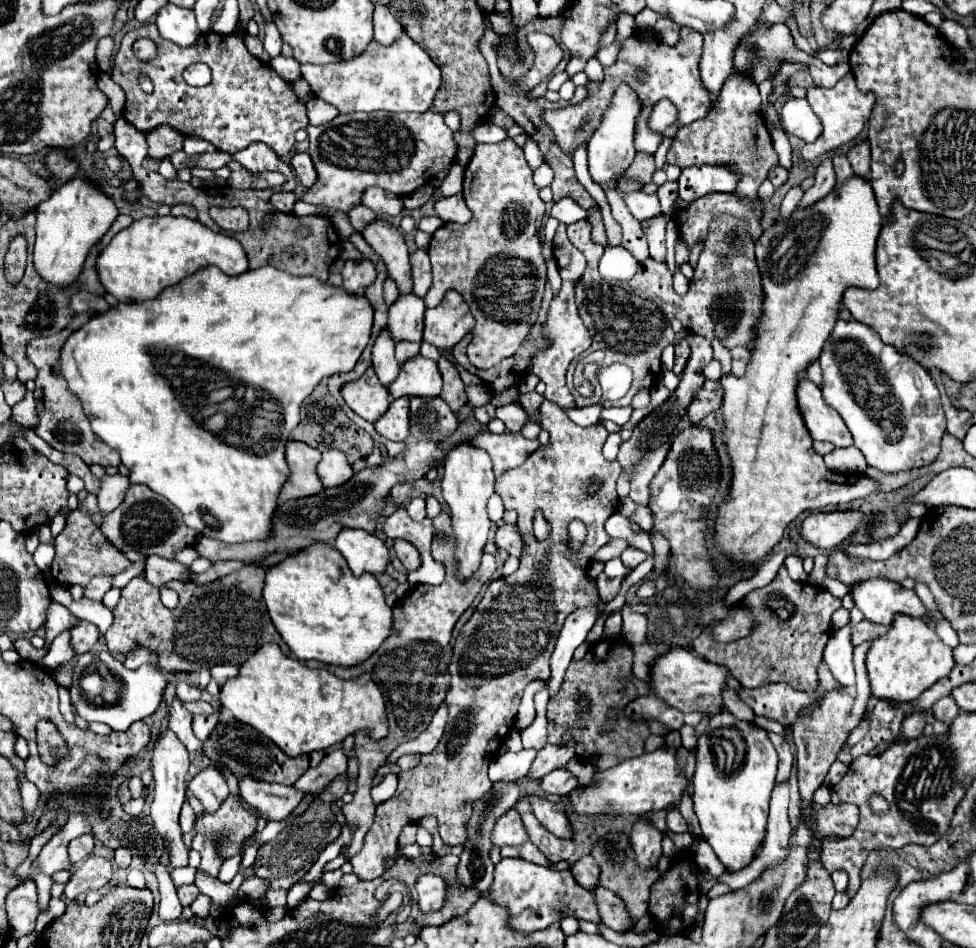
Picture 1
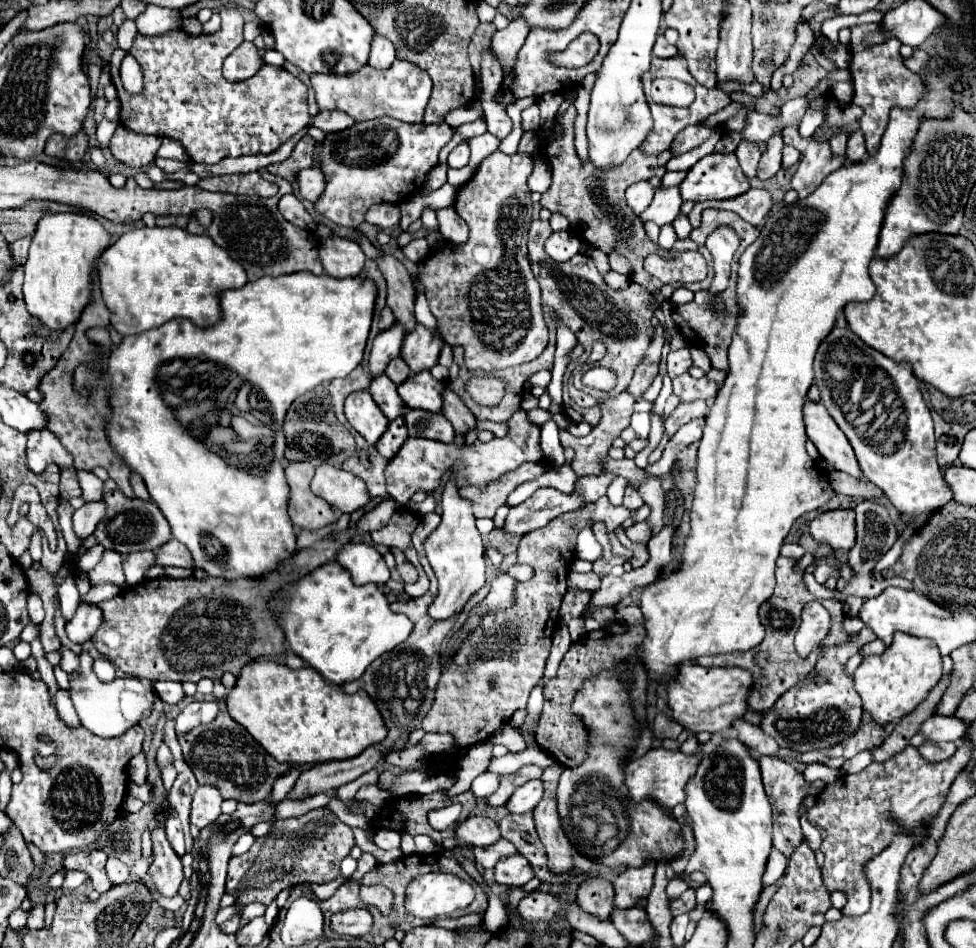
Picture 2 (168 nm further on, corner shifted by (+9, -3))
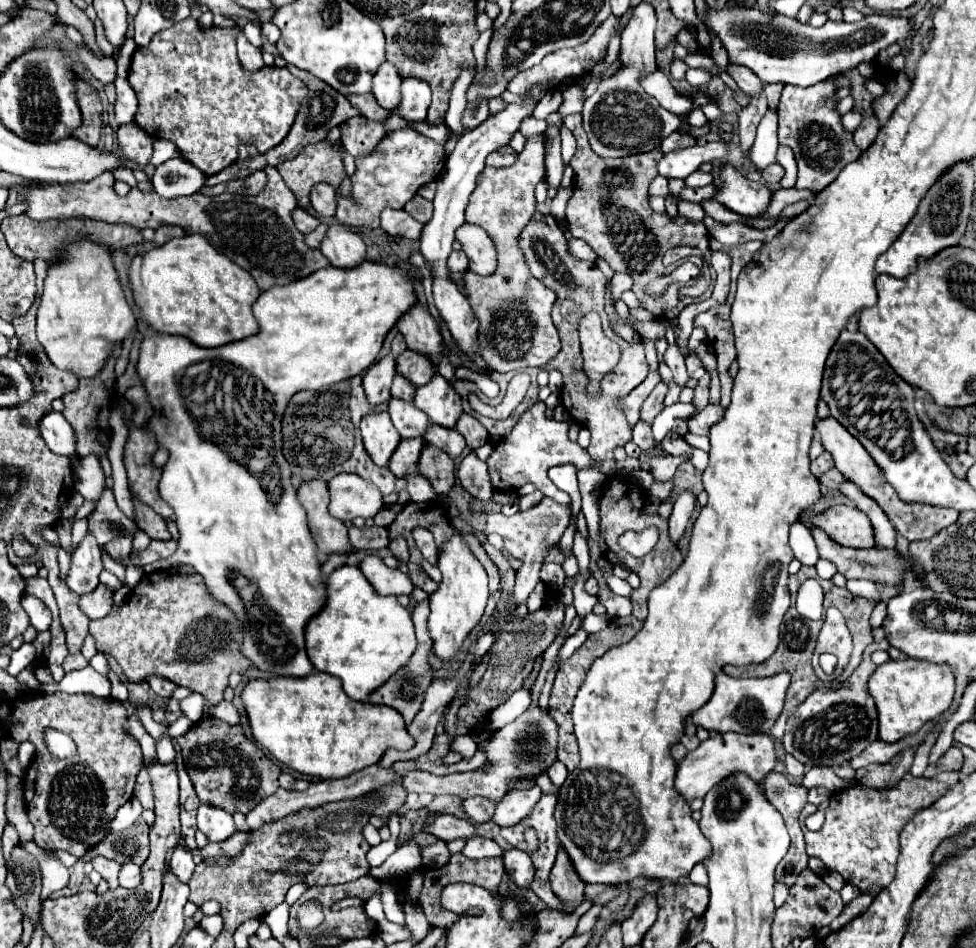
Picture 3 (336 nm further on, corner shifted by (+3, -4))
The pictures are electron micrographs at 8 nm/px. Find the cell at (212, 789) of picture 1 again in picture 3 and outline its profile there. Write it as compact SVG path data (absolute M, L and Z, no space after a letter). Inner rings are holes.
M201 805L197 809L197 827L209 841L225 841L235 833L233 817L223 809L215 809L215 805Z

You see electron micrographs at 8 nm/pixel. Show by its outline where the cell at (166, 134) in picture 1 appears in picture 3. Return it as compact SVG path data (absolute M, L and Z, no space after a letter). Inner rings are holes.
M135 123L121 125L117 131L117 141L119 141L119 149L129 161L143 167L151 161L153 137L143 133L143 129L139 129Z

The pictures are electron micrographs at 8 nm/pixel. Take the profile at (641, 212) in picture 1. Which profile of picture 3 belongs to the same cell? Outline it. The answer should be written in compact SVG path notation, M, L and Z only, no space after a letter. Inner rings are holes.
M655 177L653 183L649 185L649 197L667 197L669 195L669 187L667 187L667 179L665 177Z

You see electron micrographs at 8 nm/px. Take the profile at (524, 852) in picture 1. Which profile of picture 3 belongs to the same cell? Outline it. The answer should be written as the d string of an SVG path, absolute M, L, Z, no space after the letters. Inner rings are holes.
M471 837L465 843L465 849L461 851L465 857L471 859L483 859L483 857L501 857L503 849L497 841L485 839L485 837Z

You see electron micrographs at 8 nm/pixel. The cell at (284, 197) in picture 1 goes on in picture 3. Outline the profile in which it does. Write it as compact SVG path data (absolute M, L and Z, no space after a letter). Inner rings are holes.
M295 209L293 211L293 221L295 221L295 227L301 231L301 233L311 233L311 231L315 231L317 229L317 225L319 225L319 219L317 217L313 217L313 215L309 215L307 211L303 211L303 209Z

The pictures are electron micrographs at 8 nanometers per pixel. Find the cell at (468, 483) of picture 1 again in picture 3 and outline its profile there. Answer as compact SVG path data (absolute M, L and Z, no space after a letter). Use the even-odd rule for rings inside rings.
M461 535L449 537L439 547L439 571L443 573L443 581L439 583L439 589L429 595L429 633L433 639L433 653L441 659L451 659L461 649L467 633L479 623L489 599L489 587L483 565L475 559Z

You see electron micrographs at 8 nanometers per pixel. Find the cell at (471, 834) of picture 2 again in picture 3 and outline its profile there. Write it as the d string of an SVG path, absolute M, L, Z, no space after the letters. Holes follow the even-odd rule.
M439 815L435 819L435 823L427 829L429 833L437 835L439 839L443 841L453 841L453 839L467 839L467 837L473 837L477 835L477 827L471 825L471 821L467 819L459 819L459 817L453 817L453 815Z

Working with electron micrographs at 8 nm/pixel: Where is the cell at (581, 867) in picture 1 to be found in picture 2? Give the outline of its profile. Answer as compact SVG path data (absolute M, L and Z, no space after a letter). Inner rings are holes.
M591 878L579 888L577 902L583 912L587 912L599 920L611 920L611 916L613 916L613 886L607 880Z

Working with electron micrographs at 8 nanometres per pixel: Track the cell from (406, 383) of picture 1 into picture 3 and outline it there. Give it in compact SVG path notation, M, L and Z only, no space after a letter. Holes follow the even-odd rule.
M435 375L427 385L417 387L413 403L429 415L431 423L443 427L455 427L459 415L463 413L461 397L455 393L453 385L441 375Z

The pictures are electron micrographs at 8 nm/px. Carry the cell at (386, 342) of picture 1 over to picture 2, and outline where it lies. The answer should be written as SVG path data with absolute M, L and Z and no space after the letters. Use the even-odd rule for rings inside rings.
M385 374L377 376L377 380L371 380L371 390L369 392L371 392L373 400L377 402L377 406L381 408L381 412L389 420L395 420L395 418L403 416L405 402L399 398L397 388L393 388L393 382Z

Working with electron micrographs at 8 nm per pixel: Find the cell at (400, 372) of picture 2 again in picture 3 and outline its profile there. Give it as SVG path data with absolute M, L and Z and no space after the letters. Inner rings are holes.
M397 373L395 379L393 379L393 385L391 385L391 395L409 401L409 399L413 399L415 389L417 389L417 387L411 385L411 381L405 381L405 377L403 377L401 373Z

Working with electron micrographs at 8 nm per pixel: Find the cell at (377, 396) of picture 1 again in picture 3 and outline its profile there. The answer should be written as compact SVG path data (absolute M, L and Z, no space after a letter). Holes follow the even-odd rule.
M369 413L361 419L361 435L367 453L371 459L385 467L389 463L389 457L395 451L395 445L399 443L399 433L395 433L395 427L391 425L389 413Z

